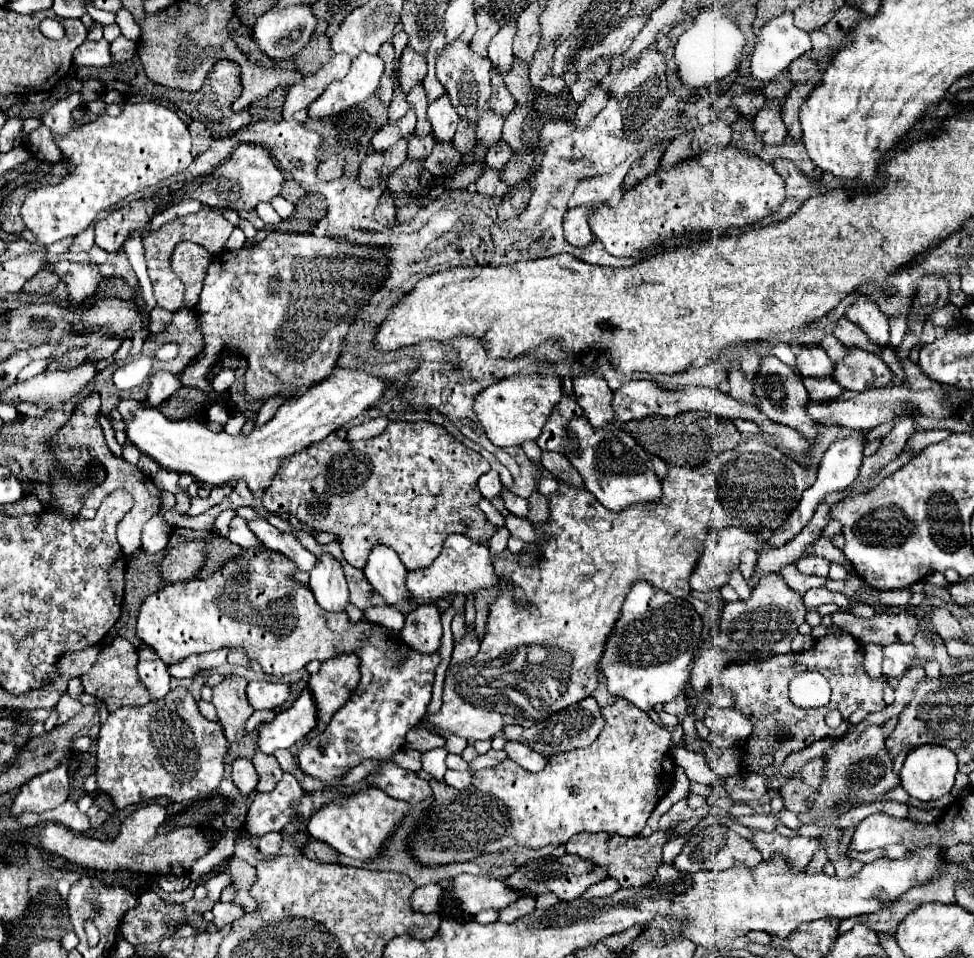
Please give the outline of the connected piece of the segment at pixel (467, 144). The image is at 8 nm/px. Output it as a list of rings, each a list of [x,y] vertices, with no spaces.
[[[463,118],[463,120],[457,124],[457,132],[455,132],[455,136],[453,136],[451,142],[455,142],[453,146],[455,146],[461,154],[471,152],[473,146],[475,146],[475,122],[469,122],[469,120]]]

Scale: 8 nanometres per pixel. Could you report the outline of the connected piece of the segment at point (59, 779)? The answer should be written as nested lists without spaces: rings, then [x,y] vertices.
[[[57,766],[45,774],[31,778],[21,786],[21,792],[11,806],[11,814],[19,816],[23,812],[45,812],[53,810],[67,800],[69,794],[69,776],[65,766]]]

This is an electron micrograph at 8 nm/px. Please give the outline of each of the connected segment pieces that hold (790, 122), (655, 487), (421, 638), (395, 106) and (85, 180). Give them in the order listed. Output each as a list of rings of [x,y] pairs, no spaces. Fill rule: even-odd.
[[[799,84],[795,86],[785,104],[783,104],[783,110],[781,110],[781,116],[783,116],[783,122],[785,122],[785,128],[787,128],[787,134],[793,138],[793,140],[799,140],[801,138],[801,126],[799,126],[799,108],[803,104],[803,100],[811,94],[815,86],[813,84]]]
[[[579,418],[571,422],[571,434],[579,438],[579,454],[575,458],[569,458],[571,464],[577,468],[577,472],[585,480],[585,488],[611,512],[621,512],[633,504],[651,504],[661,498],[661,482],[653,470],[653,462],[649,454],[625,432],[621,426],[603,426],[603,430],[595,432],[591,430],[591,424],[585,418]]]
[[[419,606],[415,614],[405,616],[401,638],[417,652],[423,654],[437,652],[441,646],[441,636],[443,636],[441,614],[435,610],[435,606]]]
[[[397,90],[393,94],[393,100],[389,104],[389,124],[399,122],[407,112],[407,102],[405,102],[405,94],[401,90]]]
[[[157,102],[125,104],[121,116],[99,116],[95,122],[73,126],[65,138],[55,138],[69,162],[71,174],[57,186],[45,186],[27,194],[21,216],[33,232],[33,252],[3,262],[3,268],[31,280],[45,262],[47,246],[67,236],[77,236],[103,210],[115,208],[127,196],[157,186],[159,182],[181,174],[193,162],[191,136],[187,124],[169,108]]]

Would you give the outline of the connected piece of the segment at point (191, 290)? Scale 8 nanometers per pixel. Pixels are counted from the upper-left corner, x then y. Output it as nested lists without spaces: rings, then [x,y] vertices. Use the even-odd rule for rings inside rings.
[[[181,242],[171,258],[171,266],[175,274],[183,280],[187,292],[185,292],[185,308],[193,308],[199,300],[199,292],[203,286],[203,278],[207,272],[207,266],[211,264],[213,254],[203,250],[203,246],[193,242]]]

